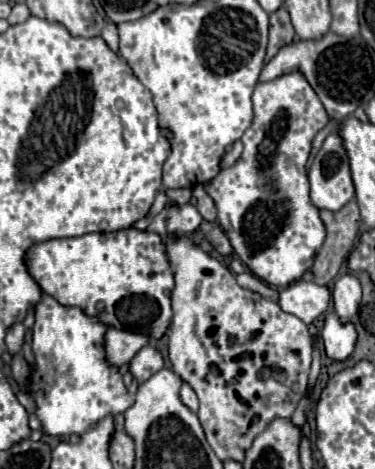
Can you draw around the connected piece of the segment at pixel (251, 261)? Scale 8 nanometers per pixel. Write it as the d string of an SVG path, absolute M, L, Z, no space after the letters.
M296 72L270 82L258 82L252 94L252 102L254 122L242 134L244 152L240 160L232 168L222 170L208 184L204 184L204 190L214 200L218 210L218 222L242 264L266 284L286 288L288 284L300 280L302 274L314 264L314 258L326 238L326 228L320 218L320 212L310 202L306 162L310 156L312 138L328 124L328 114L324 112L320 98L304 80L304 76Z

